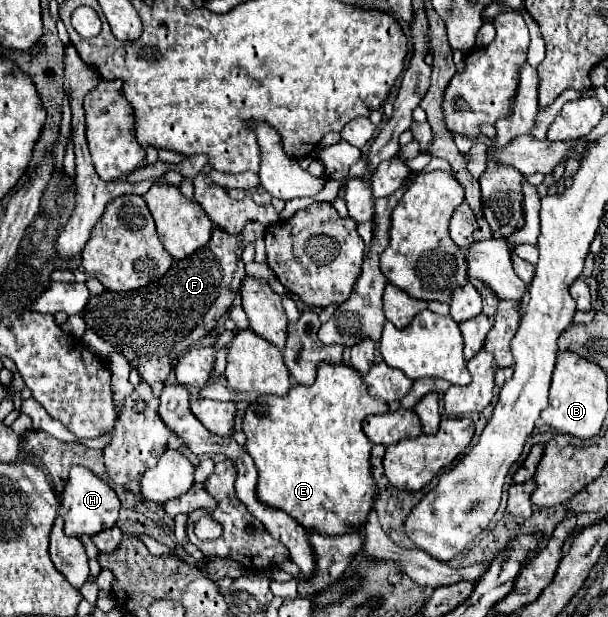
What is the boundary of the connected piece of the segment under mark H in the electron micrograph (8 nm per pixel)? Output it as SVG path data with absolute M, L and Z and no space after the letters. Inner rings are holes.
M71 468L67 486L61 494L61 506L59 506L59 516L63 518L63 530L67 536L93 536L99 534L107 528L113 528L117 522L119 514L119 498L115 490L101 478L93 476L87 468Z

